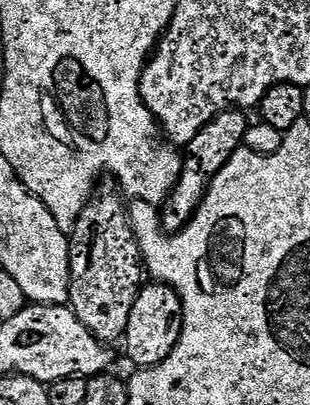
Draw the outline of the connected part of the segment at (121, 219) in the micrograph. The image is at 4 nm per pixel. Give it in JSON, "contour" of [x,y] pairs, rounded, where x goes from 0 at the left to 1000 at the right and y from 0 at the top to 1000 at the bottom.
{"contour":[[[310,489],[245,531],[235,565],[219,580],[219,753],[235,778],[310,835],[323,835],[329,847],[355,849],[374,835],[381,842],[403,822],[419,751],[461,696],[461,649],[439,580],[387,499],[371,489]]]}

